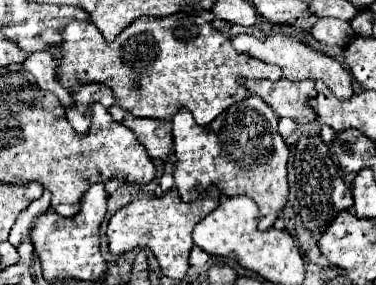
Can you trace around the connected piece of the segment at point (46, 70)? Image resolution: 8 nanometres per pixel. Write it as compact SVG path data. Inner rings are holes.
M44 50L32 54L26 62L24 68L36 76L38 86L42 90L50 90L58 96L60 104L66 108L70 106L70 94L64 90L64 86L58 82L58 62L60 62L60 50Z

